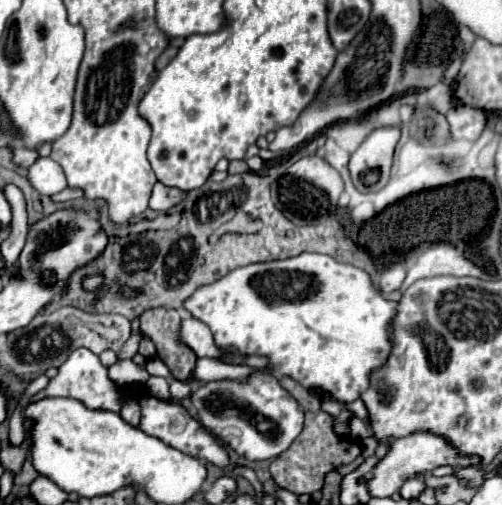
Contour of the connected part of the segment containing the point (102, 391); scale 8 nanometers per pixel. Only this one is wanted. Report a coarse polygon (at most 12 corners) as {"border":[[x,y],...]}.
{"border":[[78,348],[30,400],[68,396],[118,412],[126,396],[98,356]]}

